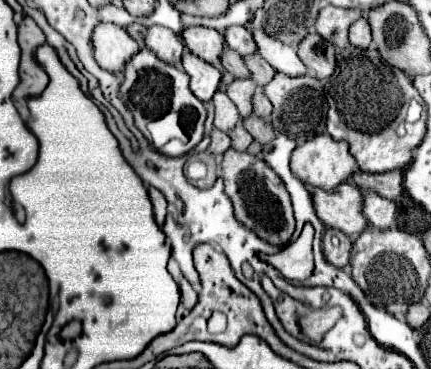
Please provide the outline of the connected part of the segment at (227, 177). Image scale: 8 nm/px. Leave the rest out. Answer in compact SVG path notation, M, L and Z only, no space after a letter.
M229 148L223 154L221 178L225 184L225 194L233 204L233 214L245 228L251 228L261 240L273 246L285 246L291 242L291 236L295 232L291 198L287 196L287 190L283 188L279 176L267 168L265 160L251 156L249 152L237 152L235 148Z

